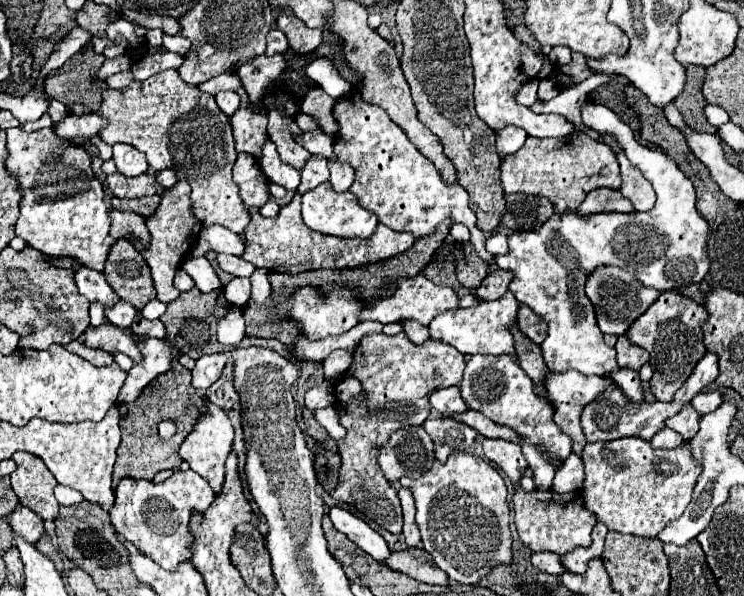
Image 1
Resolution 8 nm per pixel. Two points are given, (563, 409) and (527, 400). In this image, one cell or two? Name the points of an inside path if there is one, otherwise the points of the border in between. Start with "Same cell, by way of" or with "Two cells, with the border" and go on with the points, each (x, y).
Two cells, with the border (550, 403), (554, 407), (554, 422), (558, 425), (558, 428), (562, 432), (564, 432), (564, 434), (567, 434), (571, 438), (573, 442), (572, 452)

